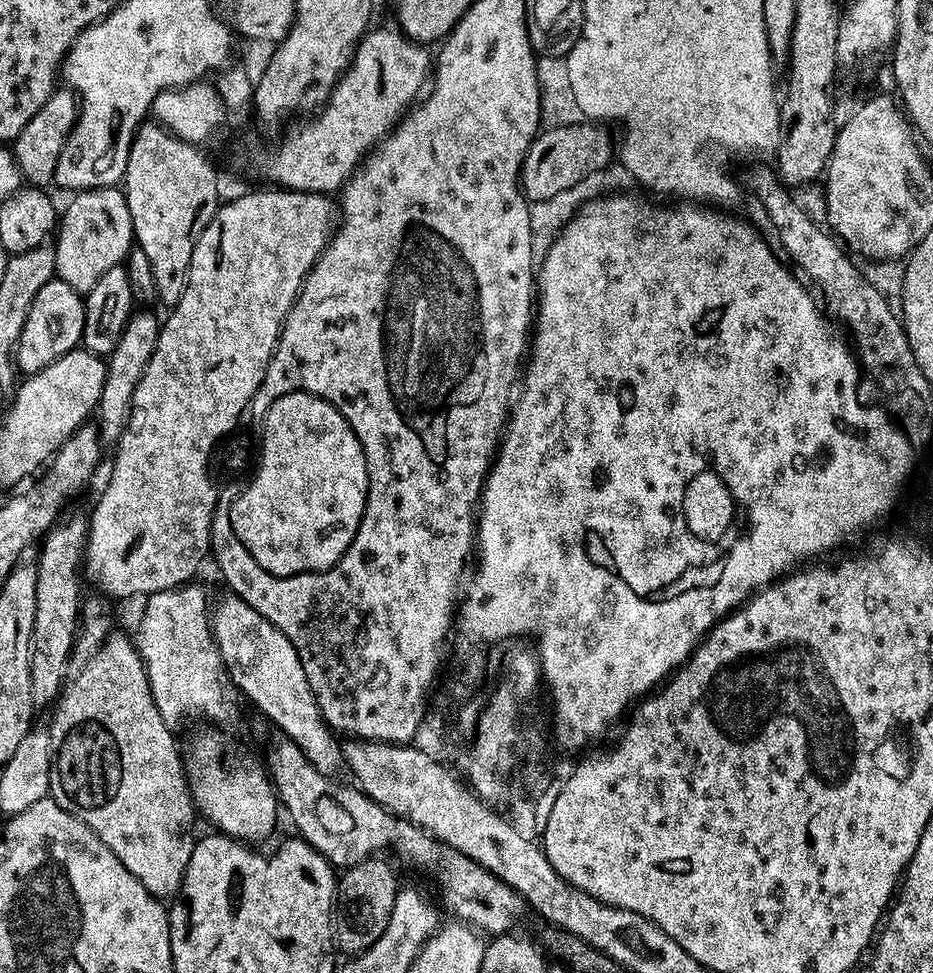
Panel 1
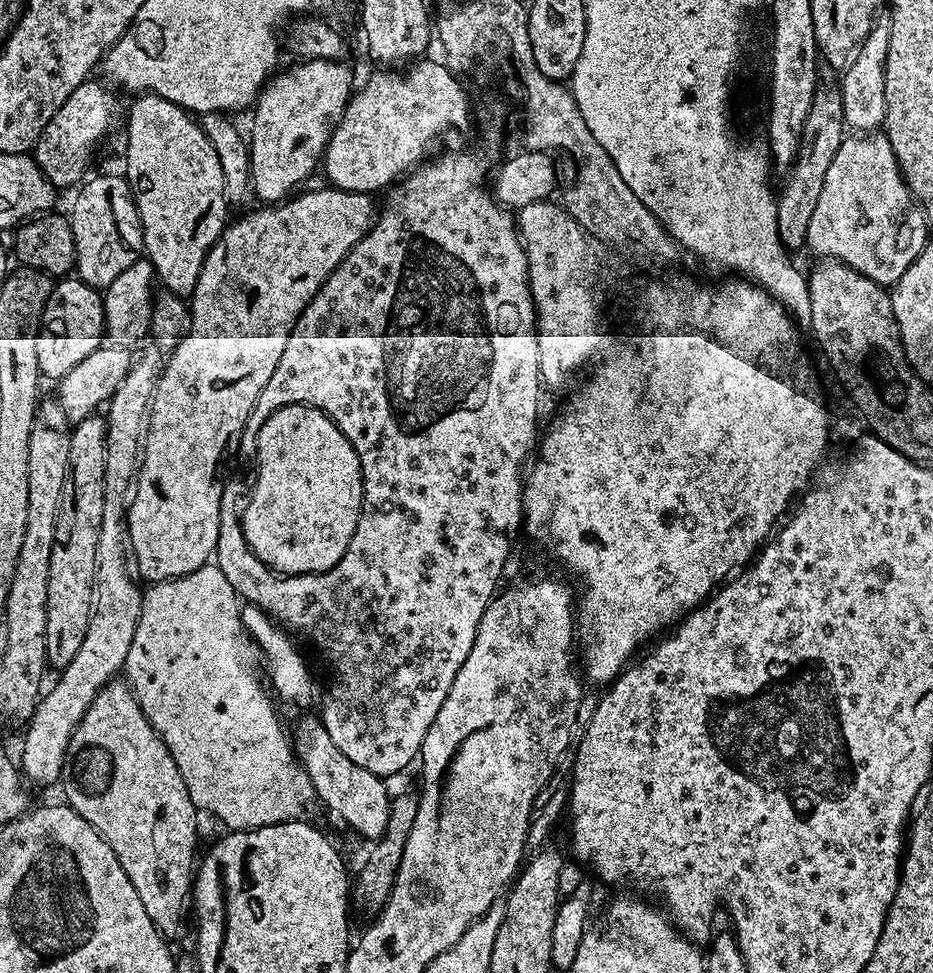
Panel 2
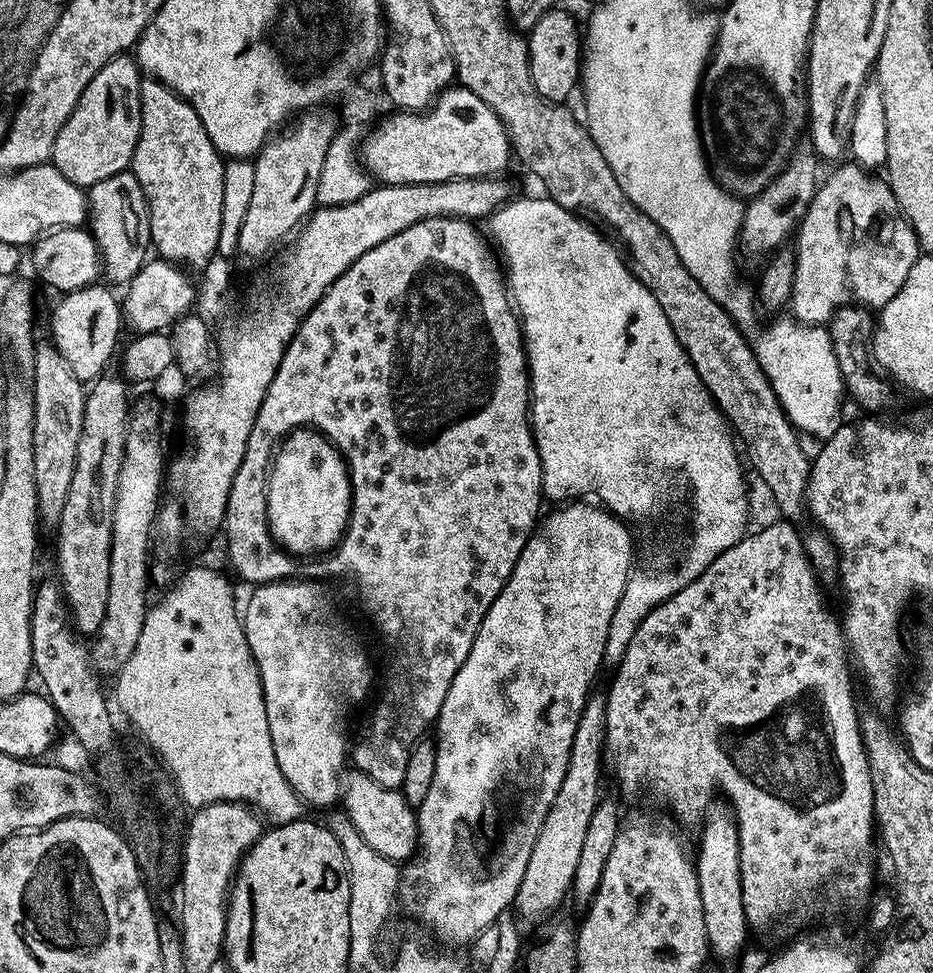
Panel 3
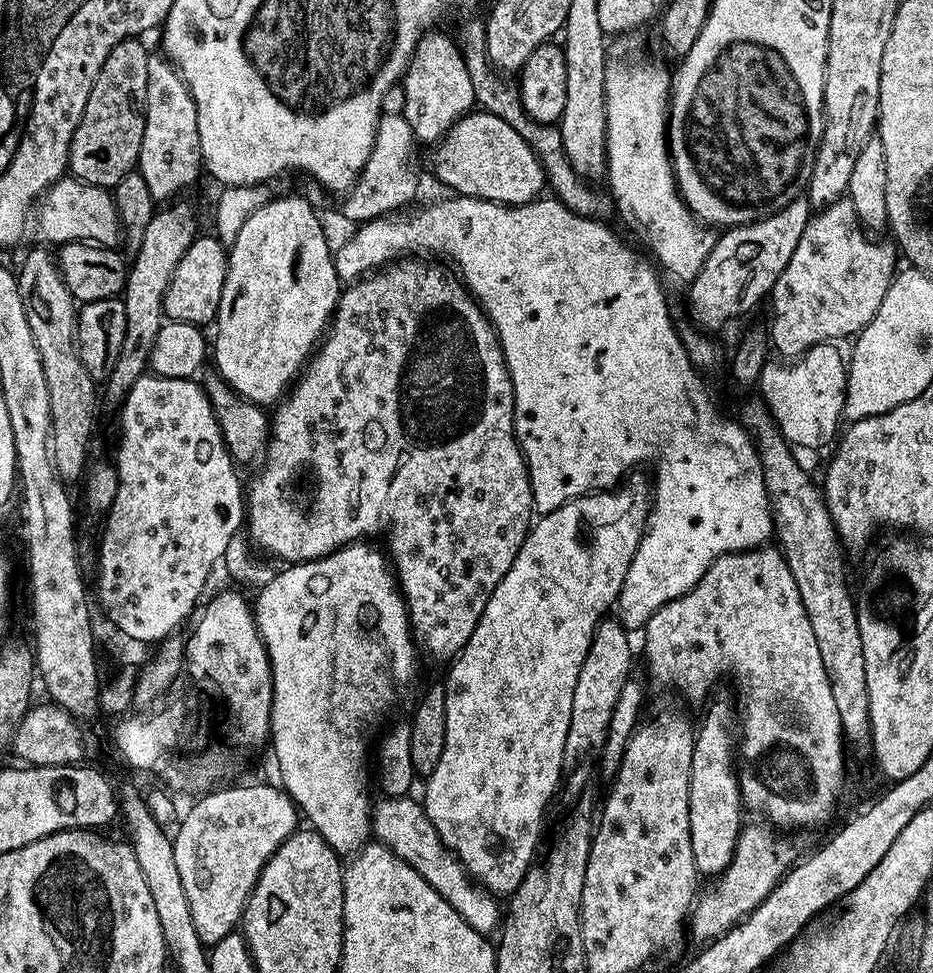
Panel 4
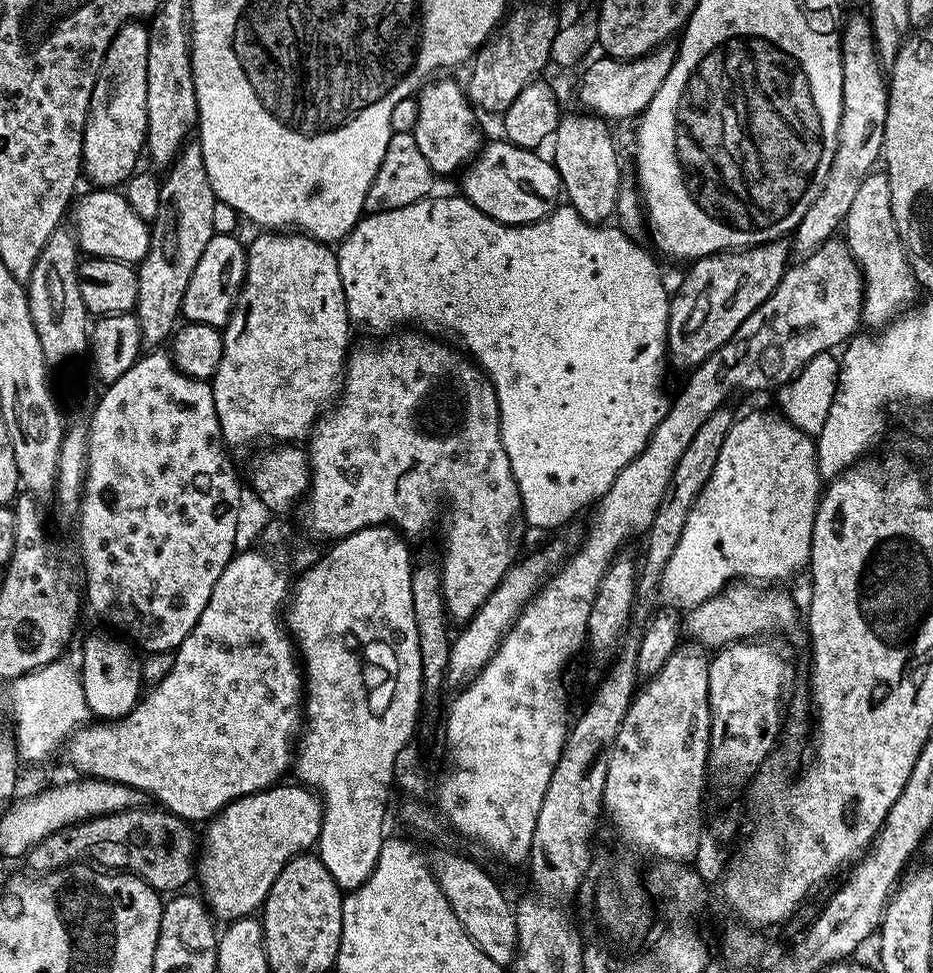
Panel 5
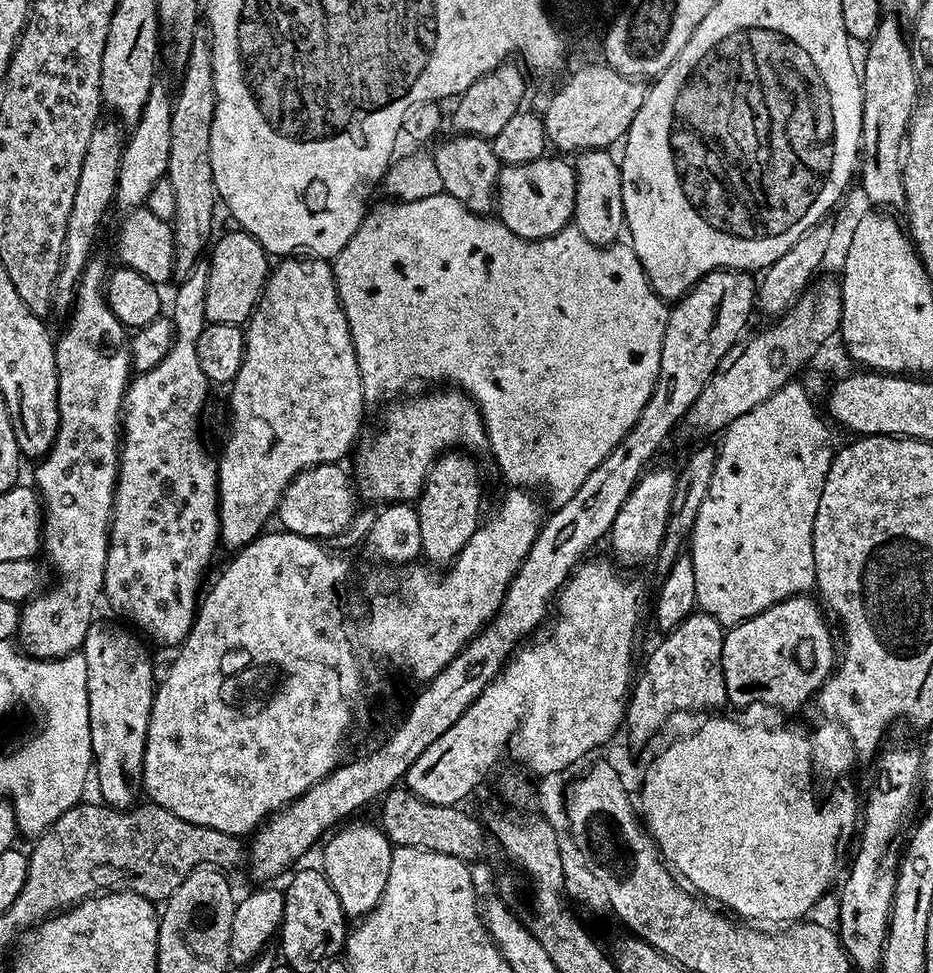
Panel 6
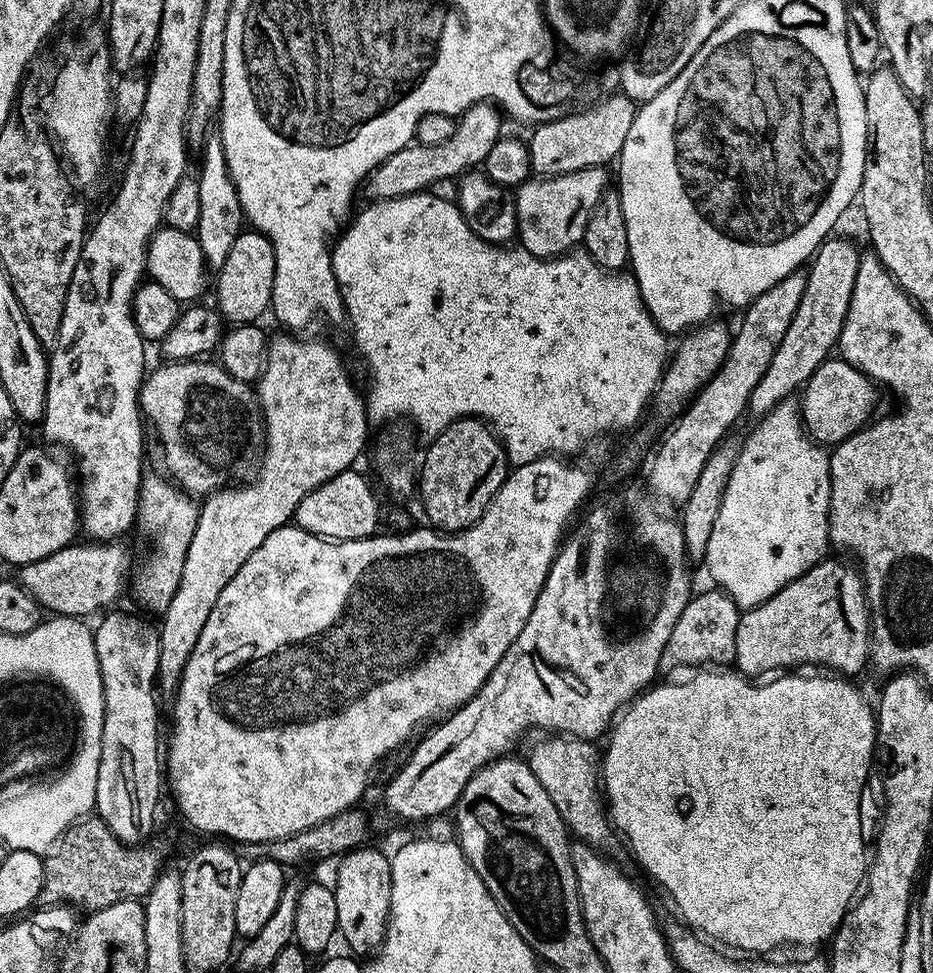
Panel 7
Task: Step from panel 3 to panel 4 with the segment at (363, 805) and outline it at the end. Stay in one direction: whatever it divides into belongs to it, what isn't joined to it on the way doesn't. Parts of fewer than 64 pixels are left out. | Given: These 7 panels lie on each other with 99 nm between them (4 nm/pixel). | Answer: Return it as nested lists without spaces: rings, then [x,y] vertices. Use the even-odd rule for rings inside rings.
[[[408,796],[384,798],[381,804],[379,801],[373,807],[372,830],[375,839],[402,858],[402,862],[414,866],[414,870],[418,870],[418,874],[422,874],[422,878],[426,878],[426,882],[430,882],[430,886],[438,890],[446,902],[450,902],[453,910],[471,928],[485,934],[495,933],[502,924],[502,908],[496,905],[497,897],[469,876],[462,861],[444,845],[438,830],[434,830],[434,822],[430,822],[423,803],[412,799]]]

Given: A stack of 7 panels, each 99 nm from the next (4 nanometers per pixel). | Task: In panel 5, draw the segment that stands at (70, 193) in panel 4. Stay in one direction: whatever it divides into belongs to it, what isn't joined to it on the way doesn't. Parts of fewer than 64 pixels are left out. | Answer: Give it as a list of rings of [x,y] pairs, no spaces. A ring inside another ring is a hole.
[[[101,187],[92,191],[96,192],[88,192],[84,197],[81,195],[74,204],[74,231],[81,253],[89,257],[110,258],[123,264],[139,265],[140,261],[146,258],[150,246],[152,234],[149,221],[134,214],[134,206],[126,202],[123,191]]]

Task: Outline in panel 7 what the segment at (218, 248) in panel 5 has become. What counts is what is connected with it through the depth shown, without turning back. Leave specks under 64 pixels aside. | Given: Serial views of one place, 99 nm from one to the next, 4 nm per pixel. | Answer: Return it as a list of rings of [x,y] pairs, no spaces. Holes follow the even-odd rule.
[[[245,230],[238,238],[234,238],[234,247],[226,262],[215,273],[216,301],[215,307],[221,317],[229,325],[251,324],[259,321],[263,312],[269,311],[274,290],[274,274],[276,273],[276,259],[271,240],[262,232]]]

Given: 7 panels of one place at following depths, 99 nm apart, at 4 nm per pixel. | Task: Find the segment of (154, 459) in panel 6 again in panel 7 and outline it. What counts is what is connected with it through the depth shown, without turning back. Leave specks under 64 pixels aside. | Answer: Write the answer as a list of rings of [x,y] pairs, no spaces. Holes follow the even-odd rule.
[[[209,135],[204,141],[199,156],[200,172],[198,171],[196,181],[198,182],[198,203],[202,211],[198,213],[198,226],[194,235],[198,246],[202,248],[205,265],[209,269],[218,270],[230,255],[230,250],[234,247],[234,238],[238,238],[241,232],[245,231],[246,221],[242,202],[238,202],[238,190],[228,173],[226,154],[219,135]],[[145,475],[144,481],[140,484],[135,527],[138,532],[140,528],[141,534],[148,539],[152,553],[141,564],[139,561],[135,565],[130,576],[130,592],[136,595],[136,600],[145,608],[145,613],[156,614],[162,614],[170,606],[174,592],[178,590],[178,582],[182,582],[186,550],[190,550],[190,538],[194,538],[194,530],[200,517],[197,501],[187,492],[181,492],[171,479],[160,476]]]

